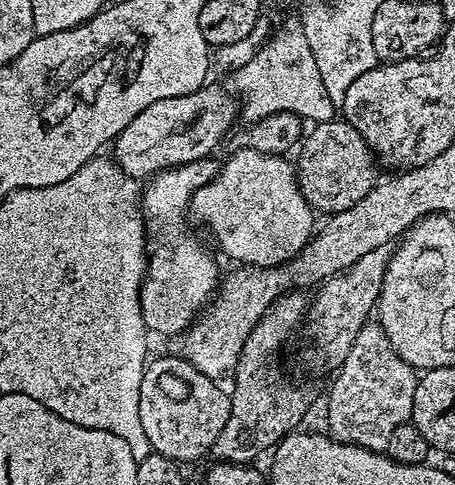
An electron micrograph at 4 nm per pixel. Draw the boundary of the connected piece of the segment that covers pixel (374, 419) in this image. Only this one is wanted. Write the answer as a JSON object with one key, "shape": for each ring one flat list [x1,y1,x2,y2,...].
{"shape":[[367,322,357,333,344,364,334,377,326,406,325,429,330,437,337,442,351,442,354,446,385,452,395,426,407,425,413,419,417,371,391,348,378,323]]}

